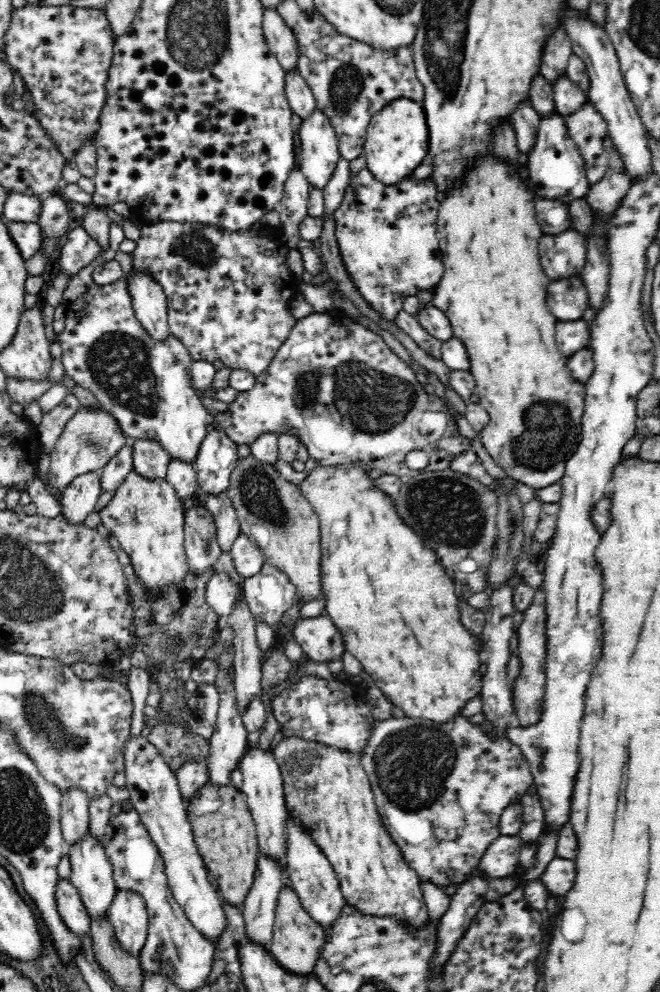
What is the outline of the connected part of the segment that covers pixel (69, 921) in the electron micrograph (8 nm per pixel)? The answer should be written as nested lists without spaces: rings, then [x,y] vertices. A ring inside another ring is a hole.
[[[59,877],[56,880],[54,897],[56,897],[56,908],[60,913],[60,919],[64,921],[64,924],[74,932],[88,935],[91,925],[90,915],[82,903],[78,889],[70,879]]]

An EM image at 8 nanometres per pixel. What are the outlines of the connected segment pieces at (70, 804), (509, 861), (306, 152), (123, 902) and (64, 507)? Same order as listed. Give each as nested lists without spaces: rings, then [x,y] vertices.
[[[78,789],[61,796],[62,840],[69,848],[89,834],[89,804],[90,800],[84,795],[84,791]]]
[[[500,835],[480,857],[479,870],[491,878],[504,878],[516,872],[520,867],[519,858],[522,850],[520,837],[516,835]]]
[[[316,109],[298,130],[302,152],[298,168],[311,188],[323,190],[340,160],[338,137],[326,115]]]
[[[116,890],[106,918],[114,927],[114,934],[124,950],[138,957],[146,942],[149,914],[143,898],[133,890]]]
[[[90,472],[76,477],[63,491],[60,498],[61,514],[66,523],[82,525],[94,512],[101,494],[100,473]]]

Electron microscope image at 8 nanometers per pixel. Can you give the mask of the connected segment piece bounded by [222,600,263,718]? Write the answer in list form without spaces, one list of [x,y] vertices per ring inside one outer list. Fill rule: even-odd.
[[[246,601],[235,606],[235,609],[222,620],[229,622],[233,628],[233,644],[235,650],[233,656],[233,668],[235,670],[233,684],[235,687],[235,700],[237,700],[237,712],[244,716],[248,706],[252,704],[254,697],[262,693],[261,683],[263,675],[260,665],[260,648],[256,645],[256,623],[252,613],[248,611]]]

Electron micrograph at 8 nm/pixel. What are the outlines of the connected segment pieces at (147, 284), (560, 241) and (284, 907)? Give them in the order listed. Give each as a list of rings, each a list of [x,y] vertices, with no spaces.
[[[134,272],[126,281],[135,317],[140,325],[157,342],[170,340],[168,307],[162,286],[145,272]]]
[[[572,229],[554,236],[543,235],[539,241],[539,260],[551,281],[581,277],[587,254],[586,239]]]
[[[291,886],[282,887],[279,892],[273,927],[273,937],[268,946],[269,954],[280,967],[294,975],[312,975],[315,972],[316,963],[322,956],[325,930],[304,910]]]

